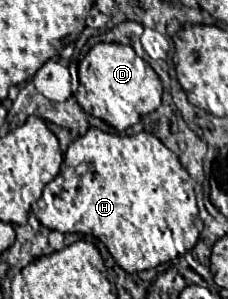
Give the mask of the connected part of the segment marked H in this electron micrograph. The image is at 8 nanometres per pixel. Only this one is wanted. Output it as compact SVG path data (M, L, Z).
M92 127L72 141L66 149L60 175L44 187L36 207L36 217L44 227L60 233L94 235L108 247L110 255L126 273L138 273L176 259L176 255L190 251L200 235L196 227L198 207L192 177L180 165L178 157L164 147L158 137L146 131L130 137L104 133Z

